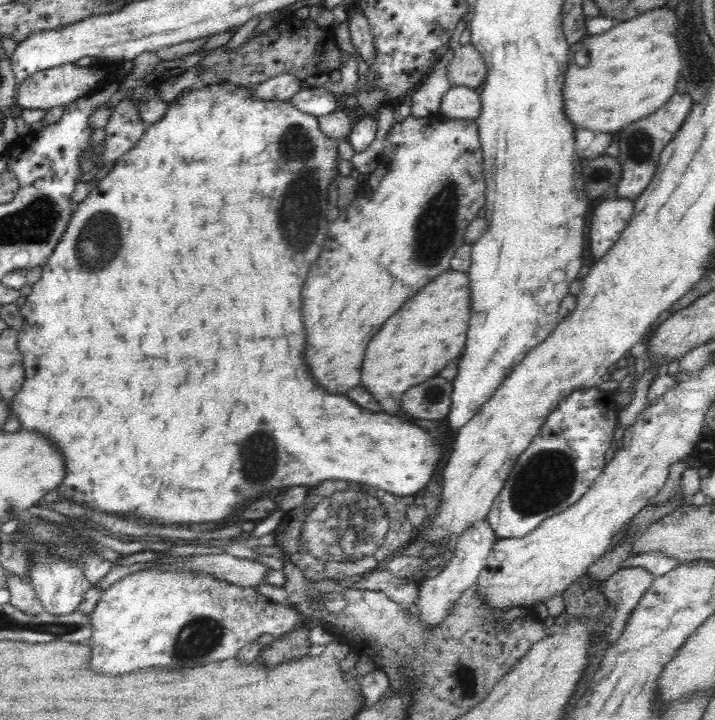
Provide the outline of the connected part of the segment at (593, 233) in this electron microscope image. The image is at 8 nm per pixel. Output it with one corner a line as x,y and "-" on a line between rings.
607,196
590,218
588,244
592,258
599,261
620,238
633,215
634,203
626,198

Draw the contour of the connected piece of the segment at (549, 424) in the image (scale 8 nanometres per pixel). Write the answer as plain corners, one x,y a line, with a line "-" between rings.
597,387
576,390
559,403
546,417
528,448
518,457
514,470
491,506
486,519
498,539
526,536
542,521
570,508
588,492
605,468
606,452
615,445
612,437
619,423
619,411
614,394

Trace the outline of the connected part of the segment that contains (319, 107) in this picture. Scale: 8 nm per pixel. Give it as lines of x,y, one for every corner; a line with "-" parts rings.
320,86
299,90
286,101
294,105
298,111
317,117
336,112
340,104
334,93
324,91

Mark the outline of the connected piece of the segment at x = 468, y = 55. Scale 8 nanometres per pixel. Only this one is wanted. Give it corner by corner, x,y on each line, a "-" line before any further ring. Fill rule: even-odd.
471,43
459,46
447,66
450,86
467,86
478,91
486,76
487,66
476,47

